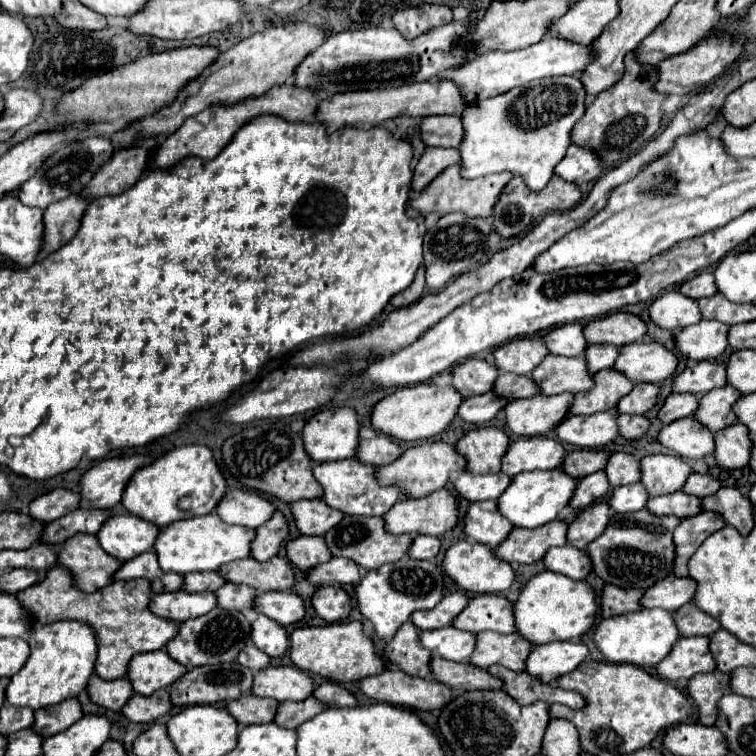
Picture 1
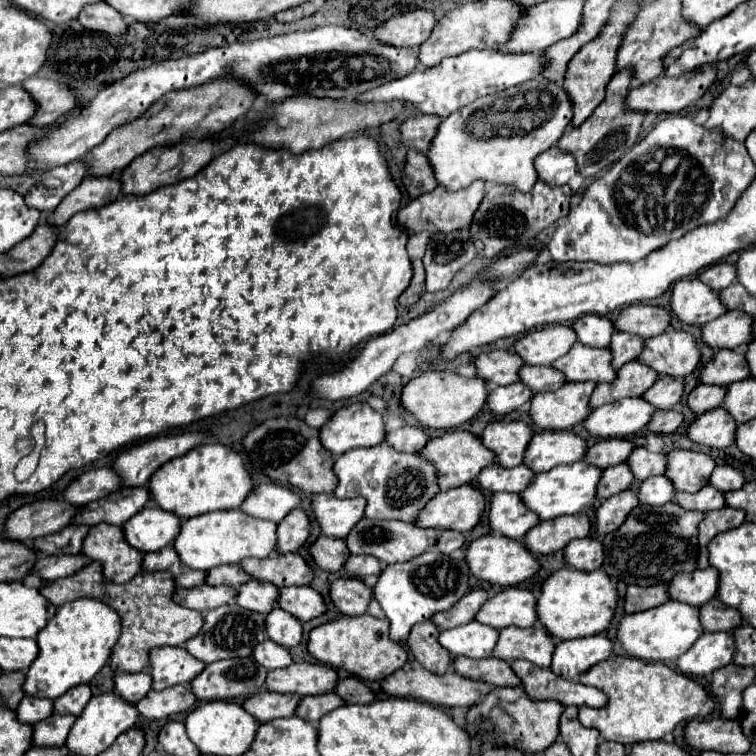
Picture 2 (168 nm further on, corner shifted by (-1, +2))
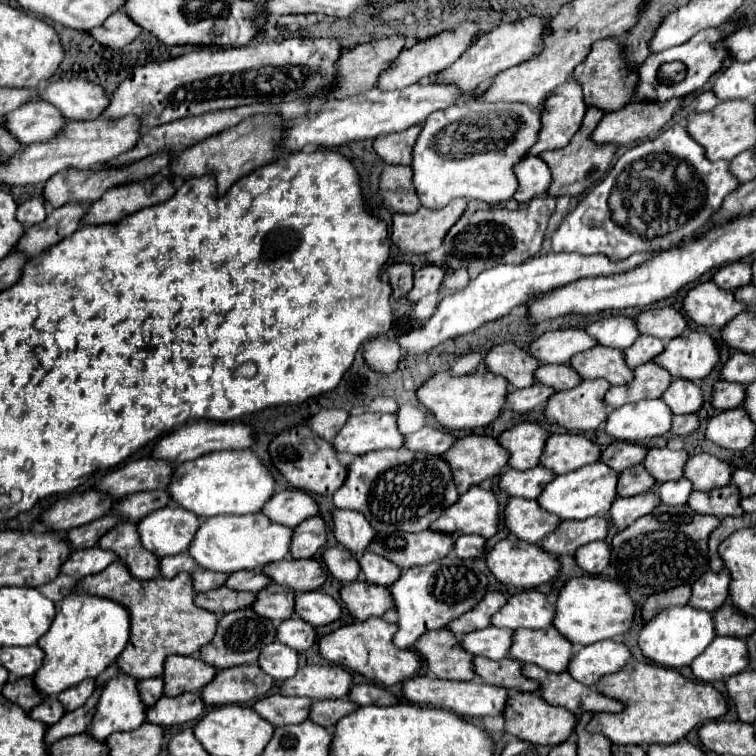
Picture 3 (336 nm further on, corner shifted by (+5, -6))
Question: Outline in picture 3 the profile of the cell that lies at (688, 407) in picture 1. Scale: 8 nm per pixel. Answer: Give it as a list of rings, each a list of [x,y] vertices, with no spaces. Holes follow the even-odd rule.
[[[718,381],[712,389],[712,407],[718,411],[740,407],[744,399],[744,385],[740,383],[726,383]]]

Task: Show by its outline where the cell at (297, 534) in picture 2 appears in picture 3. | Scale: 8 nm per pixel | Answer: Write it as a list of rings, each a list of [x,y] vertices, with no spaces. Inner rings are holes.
[[[310,517],[298,527],[294,527],[294,535],[290,541],[290,557],[292,559],[310,559],[316,551],[326,543],[326,527],[320,517]]]

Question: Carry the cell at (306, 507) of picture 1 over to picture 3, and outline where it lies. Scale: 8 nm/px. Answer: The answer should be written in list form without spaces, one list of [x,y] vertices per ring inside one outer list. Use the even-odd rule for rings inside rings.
[[[334,509],[332,521],[334,521],[332,533],[336,541],[354,555],[362,555],[366,551],[366,543],[374,539],[374,529],[360,511]]]

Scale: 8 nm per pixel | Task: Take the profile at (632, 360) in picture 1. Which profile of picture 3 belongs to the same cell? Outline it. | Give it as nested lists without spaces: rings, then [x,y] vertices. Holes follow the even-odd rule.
[[[688,331],[682,337],[674,337],[654,363],[666,369],[672,377],[700,381],[718,363],[716,343],[702,331]]]

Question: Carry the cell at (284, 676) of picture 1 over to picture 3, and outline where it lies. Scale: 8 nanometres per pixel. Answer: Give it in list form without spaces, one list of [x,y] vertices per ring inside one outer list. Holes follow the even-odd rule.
[[[306,665],[298,673],[280,683],[282,695],[320,699],[340,699],[346,697],[352,685],[350,673],[340,665]]]

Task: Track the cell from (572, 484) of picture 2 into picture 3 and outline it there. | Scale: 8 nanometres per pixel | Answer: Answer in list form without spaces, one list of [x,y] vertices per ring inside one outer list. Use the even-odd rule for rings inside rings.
[[[598,461],[592,465],[580,467],[574,473],[556,475],[550,483],[544,485],[542,495],[536,501],[544,511],[548,511],[560,519],[588,519],[588,517],[594,517],[600,513],[608,515],[608,509],[610,509],[612,501],[616,499],[616,481],[618,481],[618,473]]]

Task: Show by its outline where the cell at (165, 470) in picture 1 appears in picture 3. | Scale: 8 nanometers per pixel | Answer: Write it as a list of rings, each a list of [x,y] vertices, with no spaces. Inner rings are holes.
[[[218,451],[178,465],[168,483],[168,493],[172,503],[186,511],[194,511],[202,519],[214,515],[246,515],[258,513],[266,499],[270,499],[270,493],[274,493],[274,479],[254,451]]]

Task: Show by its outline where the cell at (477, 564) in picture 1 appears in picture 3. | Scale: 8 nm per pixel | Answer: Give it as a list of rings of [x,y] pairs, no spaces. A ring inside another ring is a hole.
[[[508,535],[506,539],[498,541],[492,551],[486,553],[486,565],[490,573],[504,585],[516,587],[516,589],[534,589],[546,581],[550,581],[558,573],[558,559],[550,553],[544,553],[538,545],[522,543]]]

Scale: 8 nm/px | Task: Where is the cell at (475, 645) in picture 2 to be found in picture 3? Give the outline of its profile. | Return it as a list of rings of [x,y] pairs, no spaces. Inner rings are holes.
[[[490,625],[486,629],[462,635],[460,645],[470,655],[482,655],[486,659],[500,661],[506,657],[506,651],[510,647],[510,635],[512,635],[512,631]]]

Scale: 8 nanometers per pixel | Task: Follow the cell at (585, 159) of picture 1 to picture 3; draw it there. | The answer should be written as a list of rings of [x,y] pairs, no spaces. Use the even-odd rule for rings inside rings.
[[[526,155],[514,167],[514,173],[516,173],[518,183],[520,183],[518,191],[514,193],[516,201],[530,201],[534,197],[542,197],[550,189],[550,181],[552,181],[550,169],[536,155]]]

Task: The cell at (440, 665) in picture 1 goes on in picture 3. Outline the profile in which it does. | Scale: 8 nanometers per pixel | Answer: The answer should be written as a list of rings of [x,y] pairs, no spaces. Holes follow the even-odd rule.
[[[474,657],[472,659],[474,665],[474,673],[488,685],[496,685],[496,687],[504,687],[508,691],[536,691],[538,683],[534,683],[532,679],[522,677],[520,673],[520,663],[514,659],[502,659],[502,661],[490,661],[490,659],[482,659],[482,657]]]

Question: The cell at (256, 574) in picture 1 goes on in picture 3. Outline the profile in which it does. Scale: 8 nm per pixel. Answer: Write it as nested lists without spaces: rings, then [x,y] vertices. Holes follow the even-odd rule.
[[[282,559],[278,563],[268,563],[264,567],[264,575],[270,577],[278,585],[286,585],[286,587],[294,589],[296,593],[314,591],[326,579],[322,565],[314,559],[308,559],[308,561]]]

